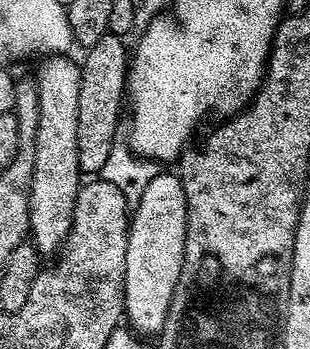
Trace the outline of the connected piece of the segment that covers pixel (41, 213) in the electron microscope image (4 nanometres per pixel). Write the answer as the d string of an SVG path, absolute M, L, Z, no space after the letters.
M47 55L38 62L39 70L33 74L37 87L37 139L35 140L35 170L29 195L30 236L36 251L41 255L58 254L63 241L69 235L73 223L73 207L81 188L79 152L77 151L77 123L79 122L79 100L81 99L80 66L71 62L67 55Z

